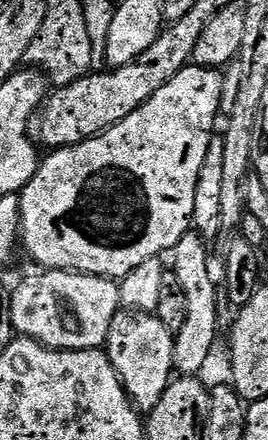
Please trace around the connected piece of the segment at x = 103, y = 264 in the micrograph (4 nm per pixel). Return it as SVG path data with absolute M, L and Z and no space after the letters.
M189 65L183 67L177 75L170 77L170 81L166 81L166 85L162 85L162 89L158 89L158 93L154 93L154 97L150 97L150 101L146 101L138 109L134 109L134 113L130 113L130 117L126 117L122 121L118 121L118 125L114 125L108 131L102 132L101 135L93 135L92 138L82 141L73 147L61 147L53 150L51 153L43 156L40 168L34 173L34 177L24 186L23 191L20 192L20 243L22 244L22 251L29 255L34 262L37 263L37 268L47 269L50 271L77 271L78 273L86 273L87 275L101 275L107 279L122 280L125 279L129 273L134 269L138 269L138 265L142 265L151 259L159 259L167 256L178 245L178 241L182 241L184 235L189 234L192 227L192 214L194 213L194 189L198 189L198 173L202 170L202 161L206 157L206 153L210 149L210 145L214 141L212 130L216 127L216 118L220 115L220 102L224 99L224 79L219 70L211 67L198 67Z

